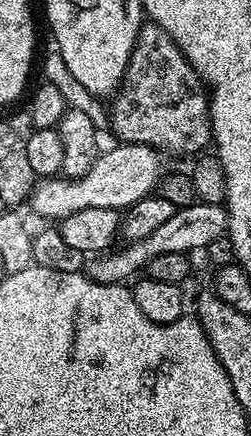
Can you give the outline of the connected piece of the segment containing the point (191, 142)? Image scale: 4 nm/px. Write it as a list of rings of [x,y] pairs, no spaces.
[[[146,21],[141,24],[121,86],[111,102],[108,126],[122,144],[138,143],[165,155],[193,156],[210,146],[213,127],[209,124],[206,84],[201,82],[199,73],[195,73],[179,45],[175,45],[173,38],[158,23]]]

